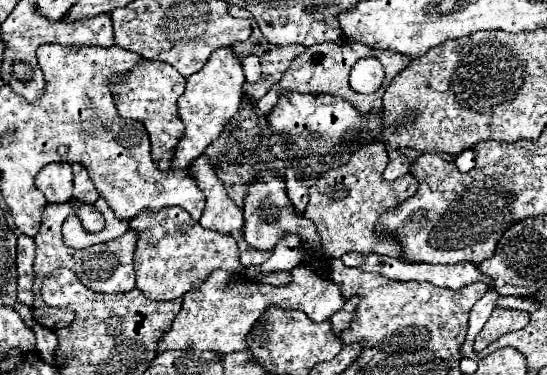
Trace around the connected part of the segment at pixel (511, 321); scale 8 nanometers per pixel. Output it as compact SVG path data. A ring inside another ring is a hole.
M494 309L488 323L484 325L484 329L478 333L476 341L474 341L474 351L480 353L484 347L488 347L494 339L498 339L504 333L510 331L518 331L524 329L530 321L530 315L526 311L516 311L516 309Z

